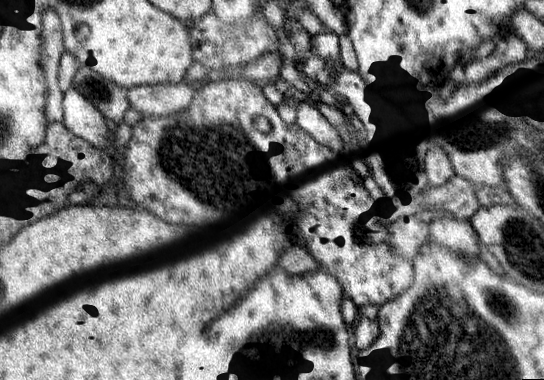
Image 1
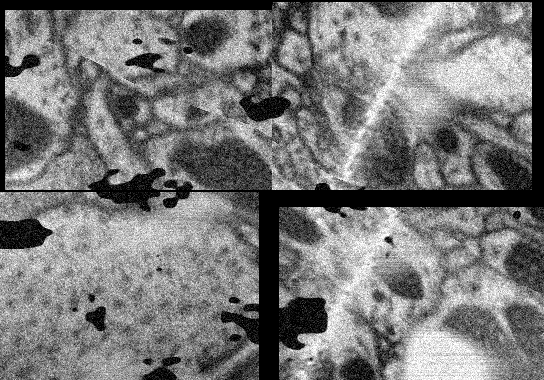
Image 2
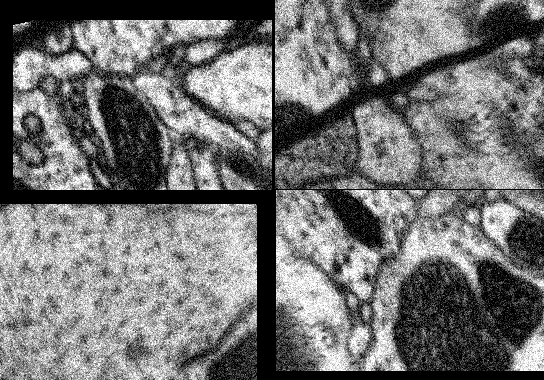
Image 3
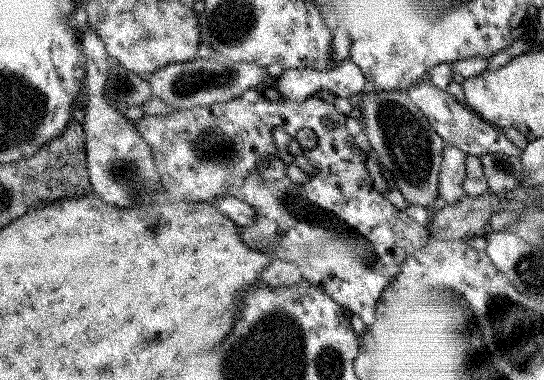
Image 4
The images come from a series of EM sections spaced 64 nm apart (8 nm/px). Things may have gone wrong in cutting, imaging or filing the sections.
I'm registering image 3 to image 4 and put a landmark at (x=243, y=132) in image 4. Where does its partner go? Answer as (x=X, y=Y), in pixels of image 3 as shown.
(x=501, y=105)

